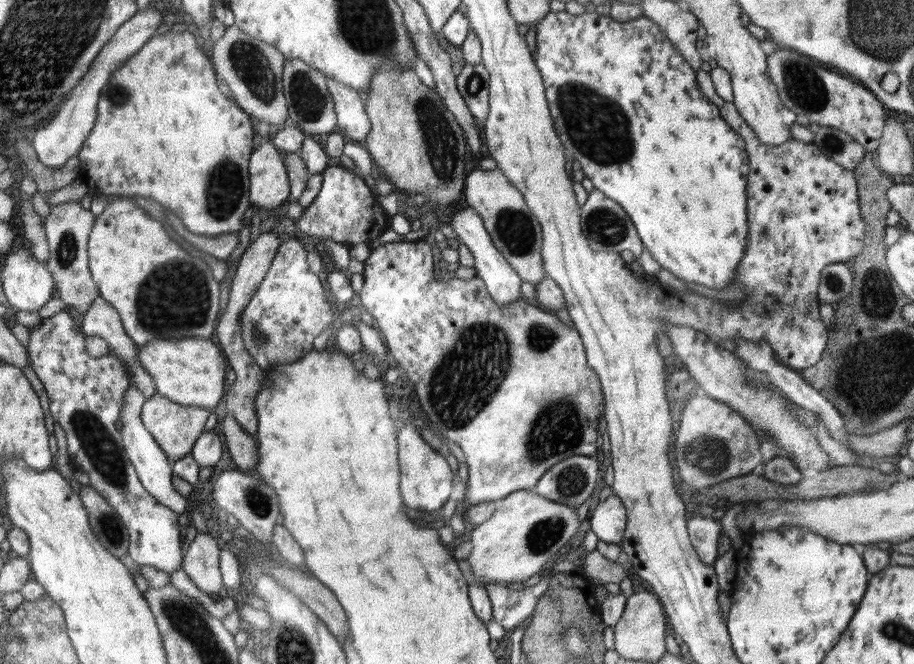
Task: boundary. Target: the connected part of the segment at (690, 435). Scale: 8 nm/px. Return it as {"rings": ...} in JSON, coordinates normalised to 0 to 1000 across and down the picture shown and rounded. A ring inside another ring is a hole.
{"rings":[[[757,592],[749,602],[749,611],[744,630],[744,645],[737,660],[737,696],[742,705],[742,714],[746,727],[759,741],[768,735],[775,735],[779,729],[786,729],[807,715],[817,715],[825,705],[834,700],[834,684],[832,682],[832,657],[819,640],[810,622],[803,619],[795,608],[778,601],[769,592]]]}

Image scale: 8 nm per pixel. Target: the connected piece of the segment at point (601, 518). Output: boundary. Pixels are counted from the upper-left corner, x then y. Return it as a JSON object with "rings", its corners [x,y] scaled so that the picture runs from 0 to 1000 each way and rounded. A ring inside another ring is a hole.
{"rings":[[[676,747],[659,753],[648,771],[647,798],[661,816],[679,819],[686,788],[686,768]]]}

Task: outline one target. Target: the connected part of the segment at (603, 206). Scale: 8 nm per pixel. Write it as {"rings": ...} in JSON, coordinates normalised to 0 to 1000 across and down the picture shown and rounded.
{"rings":[[[648,285],[643,291],[642,303],[636,310],[635,328],[637,352],[641,355],[643,367],[650,377],[664,381],[678,381],[681,377],[689,377],[695,392],[699,395],[704,367],[691,330],[674,303],[665,298],[656,286]]]}

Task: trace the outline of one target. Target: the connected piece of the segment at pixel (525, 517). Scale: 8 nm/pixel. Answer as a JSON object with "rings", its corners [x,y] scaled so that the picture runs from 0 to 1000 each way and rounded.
{"rings":[[[583,738],[558,742],[546,755],[533,785],[512,795],[510,809],[516,827],[509,843],[521,870],[518,880],[557,881],[582,870],[602,851],[604,839],[632,801],[636,788],[630,765],[604,756]]]}

